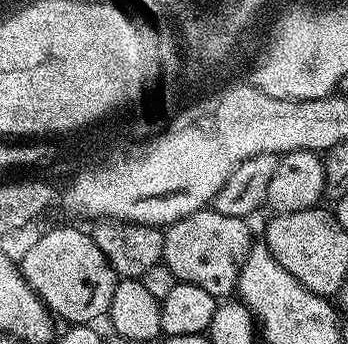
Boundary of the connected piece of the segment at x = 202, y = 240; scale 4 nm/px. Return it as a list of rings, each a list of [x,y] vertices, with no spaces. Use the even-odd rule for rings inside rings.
[[[211,207],[194,211],[163,230],[162,263],[170,267],[177,282],[194,283],[194,287],[202,287],[202,291],[210,291],[210,295],[217,299],[231,298],[236,293],[242,263],[246,263],[246,255],[252,250],[254,244],[252,229],[248,224],[249,222],[243,217],[222,215],[217,209]]]

